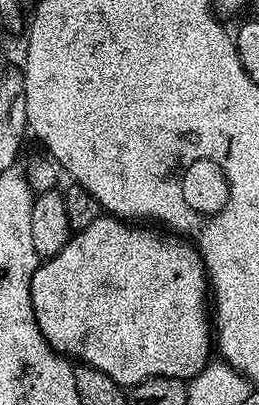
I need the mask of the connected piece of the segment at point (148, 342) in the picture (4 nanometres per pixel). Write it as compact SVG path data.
M107 213L101 214L99 219L90 221L86 229L75 232L68 244L61 249L54 257L43 260L36 268L32 278L31 297L32 308L38 329L42 329L42 337L52 347L53 351L65 356L81 355L83 362L87 366L98 369L106 373L115 383L119 383L125 389L137 387L142 381L151 379L152 376L174 377L189 381L210 362L210 356L214 351L214 323L210 318L210 284L208 275L204 271L204 262L200 259L200 252L191 243L172 233L159 235L156 231L151 231L148 225L129 225L123 219L117 219Z

